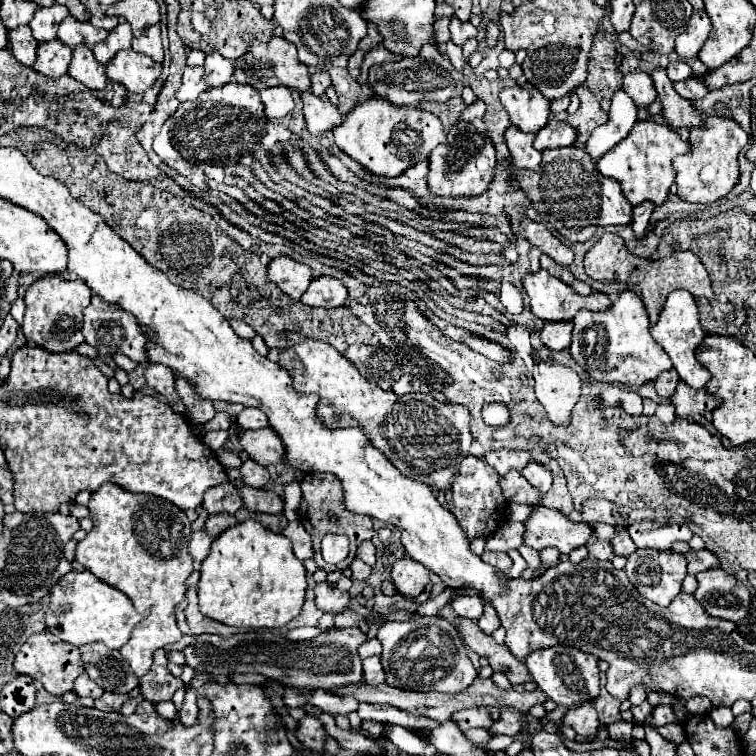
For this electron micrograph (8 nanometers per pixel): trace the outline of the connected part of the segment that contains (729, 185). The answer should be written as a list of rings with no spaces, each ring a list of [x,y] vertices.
[[[713,115],[707,117],[703,129],[691,129],[689,143],[691,153],[673,159],[679,199],[703,205],[723,199],[739,181],[737,155],[749,143],[749,135],[739,127],[737,121]]]

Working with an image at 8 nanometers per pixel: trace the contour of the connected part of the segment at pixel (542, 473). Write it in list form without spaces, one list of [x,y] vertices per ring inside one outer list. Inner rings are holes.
[[[531,461],[525,465],[525,469],[521,471],[521,475],[539,491],[539,493],[547,493],[551,489],[551,471],[545,469],[543,465]]]

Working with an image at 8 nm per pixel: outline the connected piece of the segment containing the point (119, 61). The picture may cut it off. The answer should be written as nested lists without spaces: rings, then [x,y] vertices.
[[[127,49],[109,61],[105,75],[109,81],[123,85],[129,93],[143,93],[159,79],[161,63]]]

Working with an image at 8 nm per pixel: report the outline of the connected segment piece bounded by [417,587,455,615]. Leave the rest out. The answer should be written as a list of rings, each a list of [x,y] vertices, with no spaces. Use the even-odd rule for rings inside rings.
[[[447,587],[441,595],[435,595],[435,597],[427,599],[425,603],[421,603],[417,607],[417,615],[437,615],[439,609],[453,599],[453,595],[455,595],[455,589],[453,587]]]

